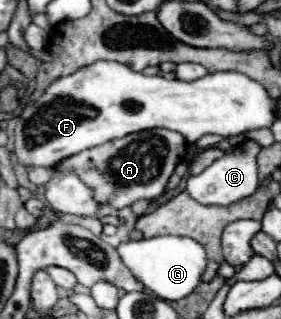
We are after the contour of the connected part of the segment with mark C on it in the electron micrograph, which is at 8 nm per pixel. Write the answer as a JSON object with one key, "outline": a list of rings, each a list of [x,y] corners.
{"outline":[[[246,140],[240,154],[226,154],[224,158],[216,160],[198,176],[190,176],[186,182],[186,192],[200,204],[216,204],[216,206],[228,206],[236,200],[242,200],[254,194],[258,188],[258,168],[256,168],[258,150],[260,150],[260,144]]]}

